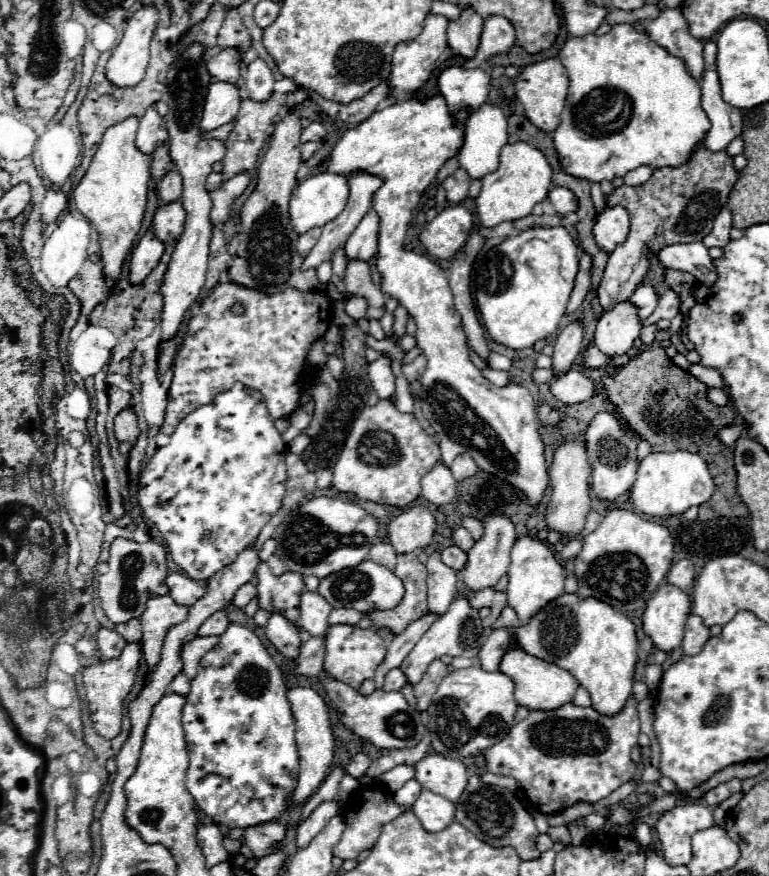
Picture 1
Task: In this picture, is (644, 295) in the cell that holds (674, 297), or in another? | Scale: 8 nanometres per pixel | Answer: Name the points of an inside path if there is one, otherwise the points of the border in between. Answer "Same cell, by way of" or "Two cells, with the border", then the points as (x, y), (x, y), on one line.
Two cells, with the border (641, 320), (649, 318), (654, 313), (654, 310), (657, 308), (658, 302), (660, 301), (660, 292)

